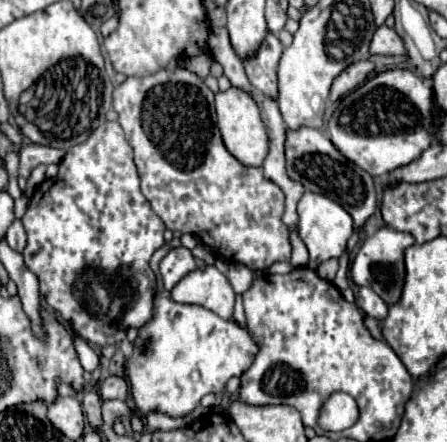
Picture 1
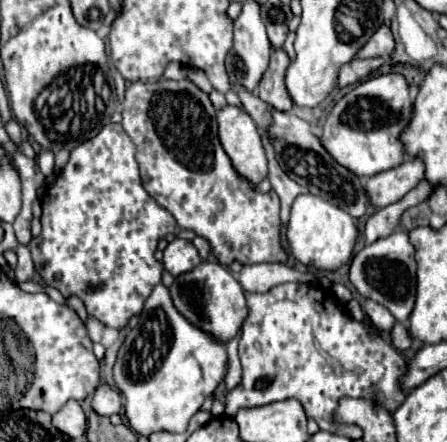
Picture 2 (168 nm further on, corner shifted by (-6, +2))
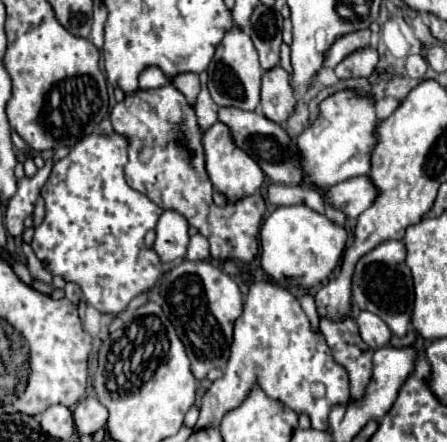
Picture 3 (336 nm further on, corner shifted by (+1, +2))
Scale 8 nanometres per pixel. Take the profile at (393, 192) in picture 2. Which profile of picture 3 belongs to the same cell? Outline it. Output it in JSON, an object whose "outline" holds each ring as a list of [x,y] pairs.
{"outline":[[[353,177],[325,191],[327,203],[353,219],[357,219],[373,203],[373,197],[377,197],[377,189],[373,189],[369,177]]]}

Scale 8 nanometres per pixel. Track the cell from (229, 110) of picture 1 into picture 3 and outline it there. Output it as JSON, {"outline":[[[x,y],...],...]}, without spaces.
{"outline":[[[217,121],[211,129],[205,131],[203,149],[205,149],[205,169],[213,183],[213,189],[219,191],[221,195],[225,195],[225,199],[229,203],[235,203],[235,201],[259,191],[259,187],[263,185],[263,179],[265,179],[265,175],[261,173],[261,167],[247,153],[243,153],[241,149],[237,149],[233,145],[233,139],[229,137],[229,129],[225,129],[225,125],[221,125]]]}

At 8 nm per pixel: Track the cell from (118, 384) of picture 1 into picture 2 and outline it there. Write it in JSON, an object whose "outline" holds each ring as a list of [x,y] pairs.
{"outline":[[[102,383],[102,385],[96,389],[96,393],[94,393],[92,409],[94,409],[96,413],[100,413],[100,415],[110,417],[110,415],[118,413],[120,407],[122,407],[122,395],[120,395],[120,391],[114,389],[114,387],[108,387],[106,383]]]}

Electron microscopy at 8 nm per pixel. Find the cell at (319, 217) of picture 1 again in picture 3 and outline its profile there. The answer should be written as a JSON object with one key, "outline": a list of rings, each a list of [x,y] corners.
{"outline":[[[305,205],[277,207],[261,225],[261,269],[269,279],[281,287],[309,289],[319,285],[339,263],[347,231],[341,225],[331,223],[325,215],[315,213]]]}

